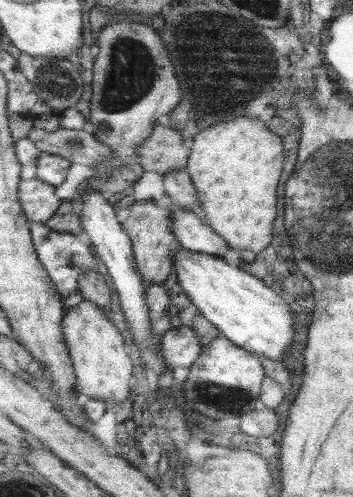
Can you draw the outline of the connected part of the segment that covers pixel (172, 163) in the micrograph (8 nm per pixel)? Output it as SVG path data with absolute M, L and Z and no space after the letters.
M156 122L134 150L143 171L156 172L161 176L175 169L184 169L188 153L178 132Z

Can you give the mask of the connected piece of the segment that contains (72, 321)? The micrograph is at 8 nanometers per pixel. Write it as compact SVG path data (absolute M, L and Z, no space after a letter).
M96 270L82 272L77 286L83 300L77 306L69 307L61 320L61 338L71 362L74 390L78 396L85 395L103 402L109 402L107 400L111 398L112 404L122 403L132 386L132 364L126 356L121 334L106 317L111 290Z

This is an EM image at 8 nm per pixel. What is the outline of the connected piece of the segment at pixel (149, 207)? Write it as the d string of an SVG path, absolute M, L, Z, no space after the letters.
M143 201L132 203L129 216L121 223L127 236L130 238L131 252L135 268L140 274L142 285L147 288L150 284L162 284L167 275L173 270L172 254L180 248L178 242L172 237L170 229L171 207L156 207L157 203Z

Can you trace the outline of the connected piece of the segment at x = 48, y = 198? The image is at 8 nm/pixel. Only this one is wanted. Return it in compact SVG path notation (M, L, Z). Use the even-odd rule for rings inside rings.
M35 177L18 182L17 196L24 217L37 223L49 219L60 201L55 196L53 186Z

